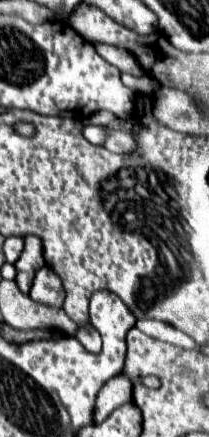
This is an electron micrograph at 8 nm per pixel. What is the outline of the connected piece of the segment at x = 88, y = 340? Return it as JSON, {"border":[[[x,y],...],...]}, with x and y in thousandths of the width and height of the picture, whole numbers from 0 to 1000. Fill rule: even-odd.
{"border":[[[435,741],[368,746],[359,773],[397,787],[397,796],[416,805],[474,805],[483,801],[483,769],[474,769],[474,760],[455,751],[435,751]]]}

